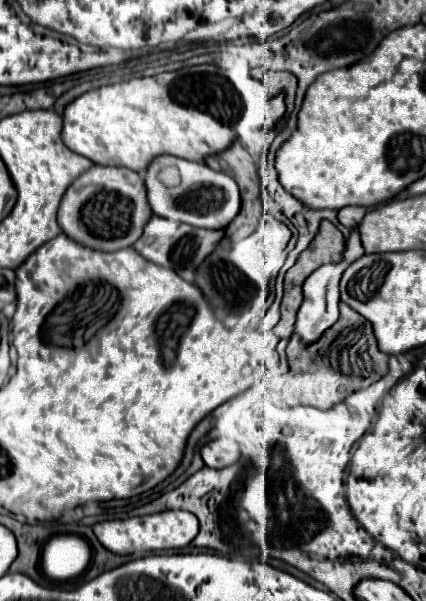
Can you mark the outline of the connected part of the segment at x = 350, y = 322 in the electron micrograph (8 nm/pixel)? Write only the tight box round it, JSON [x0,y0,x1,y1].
[276,303,388,409]

